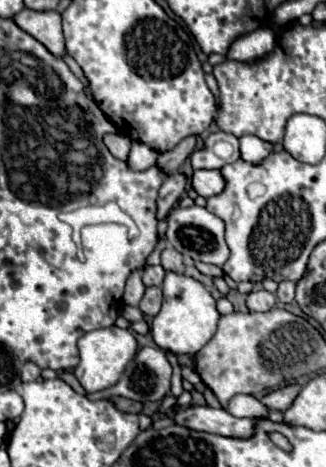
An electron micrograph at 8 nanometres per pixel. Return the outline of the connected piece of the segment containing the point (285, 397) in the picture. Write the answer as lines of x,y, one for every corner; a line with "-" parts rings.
286,384
284,388
278,388
278,390
270,392
270,394
266,394
262,398
262,402
270,410
282,410
284,412
284,410
288,410
292,406
292,402
296,400
298,392
300,392
300,386
298,384

